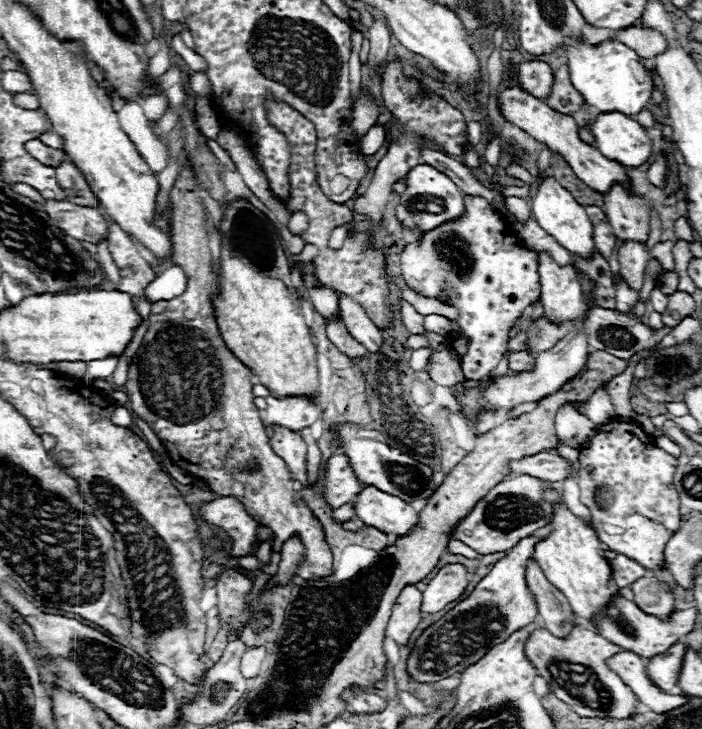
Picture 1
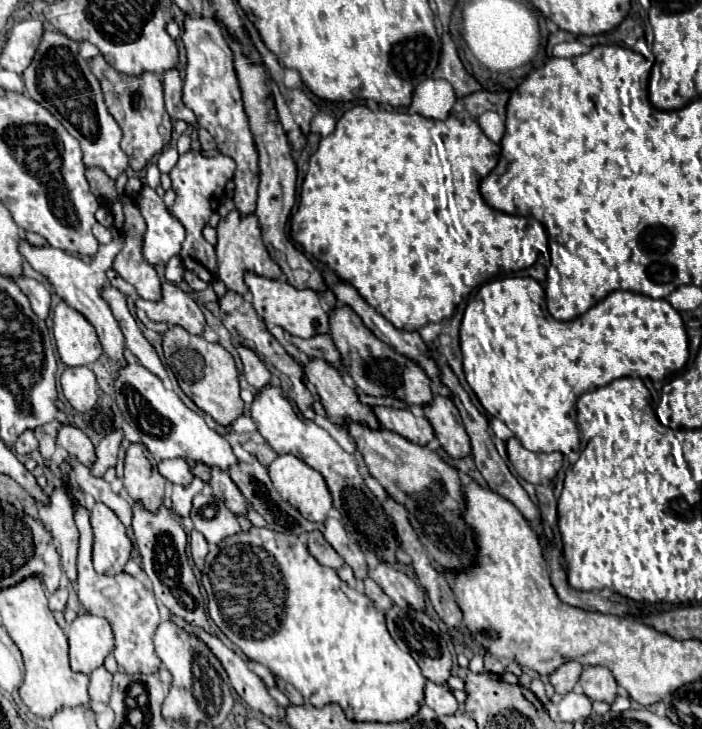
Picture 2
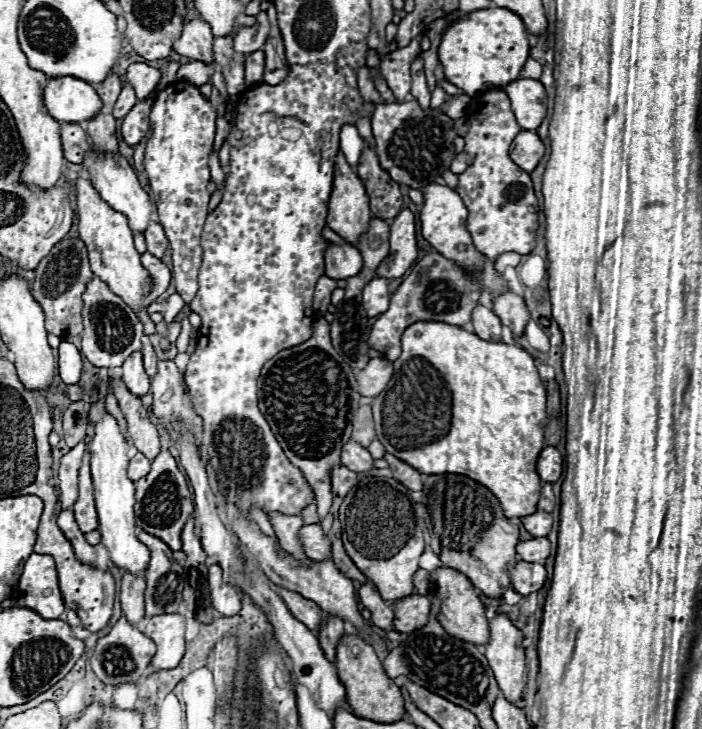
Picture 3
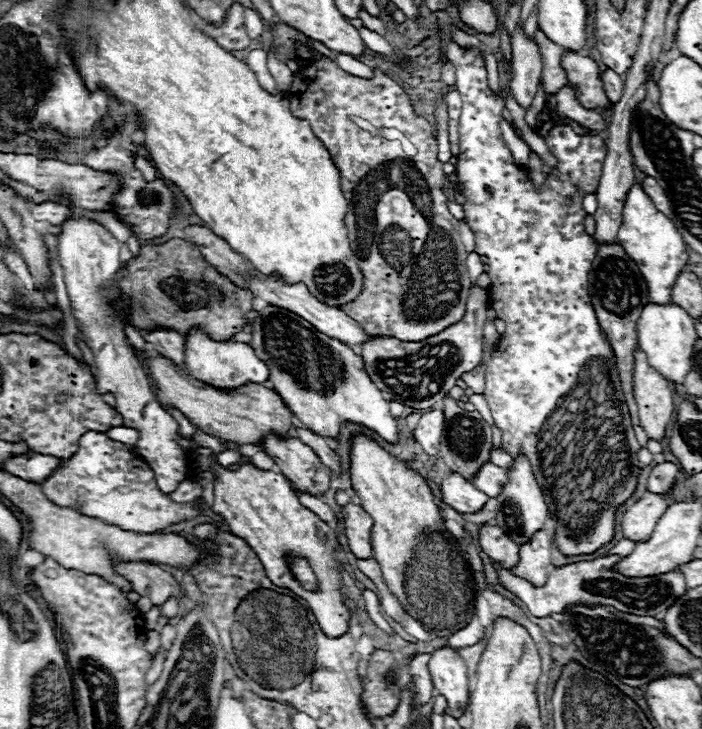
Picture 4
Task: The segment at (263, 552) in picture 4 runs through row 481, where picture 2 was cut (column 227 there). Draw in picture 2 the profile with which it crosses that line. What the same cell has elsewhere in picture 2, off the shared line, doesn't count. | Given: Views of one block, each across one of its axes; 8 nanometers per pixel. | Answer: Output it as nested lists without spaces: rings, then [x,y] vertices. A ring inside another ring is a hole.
[[[232,210],[226,218],[220,220],[216,256],[218,256],[218,278],[226,284],[228,290],[234,290],[242,296],[246,294],[246,288],[244,288],[244,272],[246,270],[256,272],[260,276],[268,276],[268,278],[280,278],[280,274],[282,274],[280,266],[270,258],[270,254],[262,242],[260,224],[254,214],[242,216],[238,210]]]

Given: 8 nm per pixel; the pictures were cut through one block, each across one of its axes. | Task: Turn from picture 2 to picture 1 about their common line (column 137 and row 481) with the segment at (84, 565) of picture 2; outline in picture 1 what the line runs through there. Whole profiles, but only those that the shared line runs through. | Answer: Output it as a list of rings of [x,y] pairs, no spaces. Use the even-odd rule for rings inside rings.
[[[614,420],[602,424],[596,430],[596,434],[590,438],[590,446],[580,450],[578,462],[580,500],[590,510],[592,526],[598,540],[618,554],[628,554],[628,558],[636,558],[636,562],[648,566],[648,570],[660,570],[664,564],[664,546],[680,526],[680,498],[672,482],[676,458],[658,448],[638,424]]]

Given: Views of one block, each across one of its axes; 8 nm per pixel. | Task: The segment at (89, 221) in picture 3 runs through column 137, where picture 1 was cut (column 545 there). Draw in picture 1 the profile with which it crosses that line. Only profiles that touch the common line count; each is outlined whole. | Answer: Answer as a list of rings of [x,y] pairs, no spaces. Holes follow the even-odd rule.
[[[538,252],[540,298],[544,312],[552,320],[572,320],[582,314],[582,290],[572,266],[558,266],[554,258]]]

